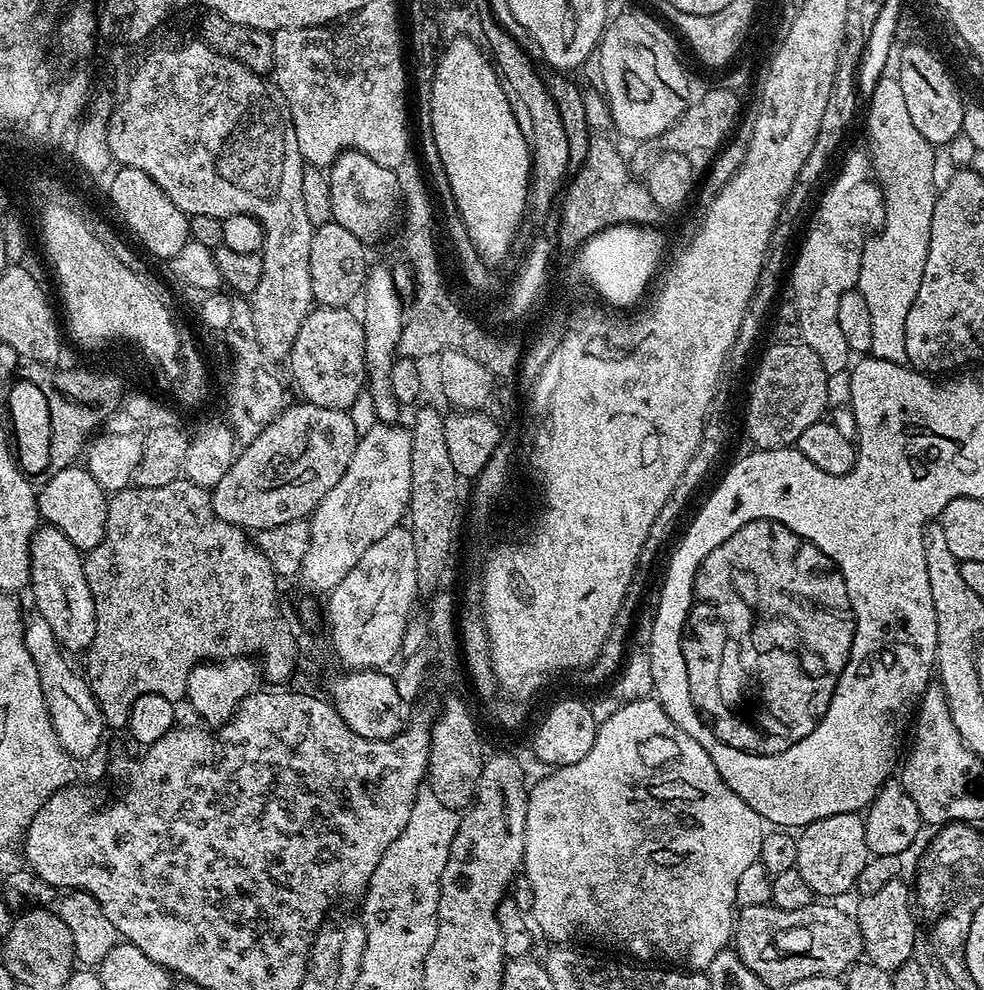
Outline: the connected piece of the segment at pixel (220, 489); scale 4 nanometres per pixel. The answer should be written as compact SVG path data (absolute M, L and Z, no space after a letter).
M299 403L290 405L285 412L269 419L268 423L259 429L260 433L245 448L243 445L239 449L230 470L222 474L222 482L218 482L210 492L212 509L218 518L245 530L282 526L286 522L311 517L322 498L326 498L326 494L330 494L330 490L338 486L342 474L346 474L356 453L358 433L354 422L345 409Z

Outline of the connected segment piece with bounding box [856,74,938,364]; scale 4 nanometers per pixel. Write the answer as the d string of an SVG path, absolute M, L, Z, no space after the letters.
M885 74L880 78L870 99L868 108L868 136L872 139L870 159L872 171L884 192L884 225L864 241L862 262L856 288L866 298L872 320L873 343L871 355L879 360L908 364L906 354L906 314L918 298L918 286L922 286L922 270L926 270L926 258L930 250L930 222L934 218L934 206L938 195L936 184L937 149L922 138L906 110L906 98L902 86L895 75Z

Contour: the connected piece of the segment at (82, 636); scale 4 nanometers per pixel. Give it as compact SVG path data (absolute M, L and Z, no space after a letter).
M51 526L37 527L30 542L30 593L36 603L35 611L54 630L61 649L69 654L87 653L94 642L96 611L94 598L84 573L84 556L81 549L75 548L62 534L62 530Z

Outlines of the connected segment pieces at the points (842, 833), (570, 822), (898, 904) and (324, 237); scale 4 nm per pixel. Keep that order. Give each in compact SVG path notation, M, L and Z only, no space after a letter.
M860 812L830 814L830 818L818 818L804 825L796 836L798 842L798 862L795 869L813 894L820 898L844 896L855 889L858 874L866 866L869 858L866 846L866 826Z
M646 700L623 703L617 713L602 722L596 729L594 746L590 754L582 758L582 762L565 764L557 767L549 776L541 778L537 784L531 785L526 810L526 834L524 835L523 875L528 876L530 886L534 890L533 910L530 913L535 927L548 942L568 942L571 936L580 936L585 932L588 936L605 936L608 940L617 940L632 957L640 962L667 962L684 970L706 970L718 954L729 947L734 936L734 913L738 905L738 882L744 871L760 859L762 838L766 831L766 822L751 806L718 774L710 754L680 729L666 714L659 700Z
M897 878L886 882L882 890L869 896L860 896L854 919L862 934L864 956L867 963L886 970L889 974L913 959L915 938L918 935L918 920L914 915L914 904L910 899L910 888L903 884L903 879Z
M324 224L315 229L310 242L310 282L312 298L317 305L326 308L343 308L359 297L370 271L369 249L344 226Z

